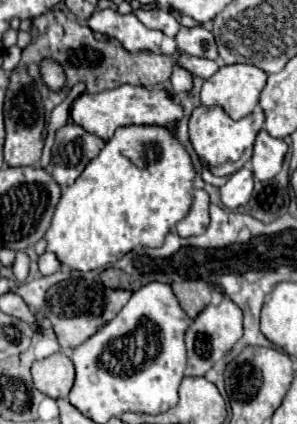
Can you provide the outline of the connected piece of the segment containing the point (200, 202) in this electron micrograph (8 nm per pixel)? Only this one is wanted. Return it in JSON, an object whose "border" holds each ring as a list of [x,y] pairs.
{"border":[[[194,189],[192,193],[194,201],[192,201],[192,207],[188,211],[188,215],[176,225],[176,233],[180,237],[192,237],[192,235],[200,235],[204,233],[204,229],[208,227],[208,193],[204,189]]]}

